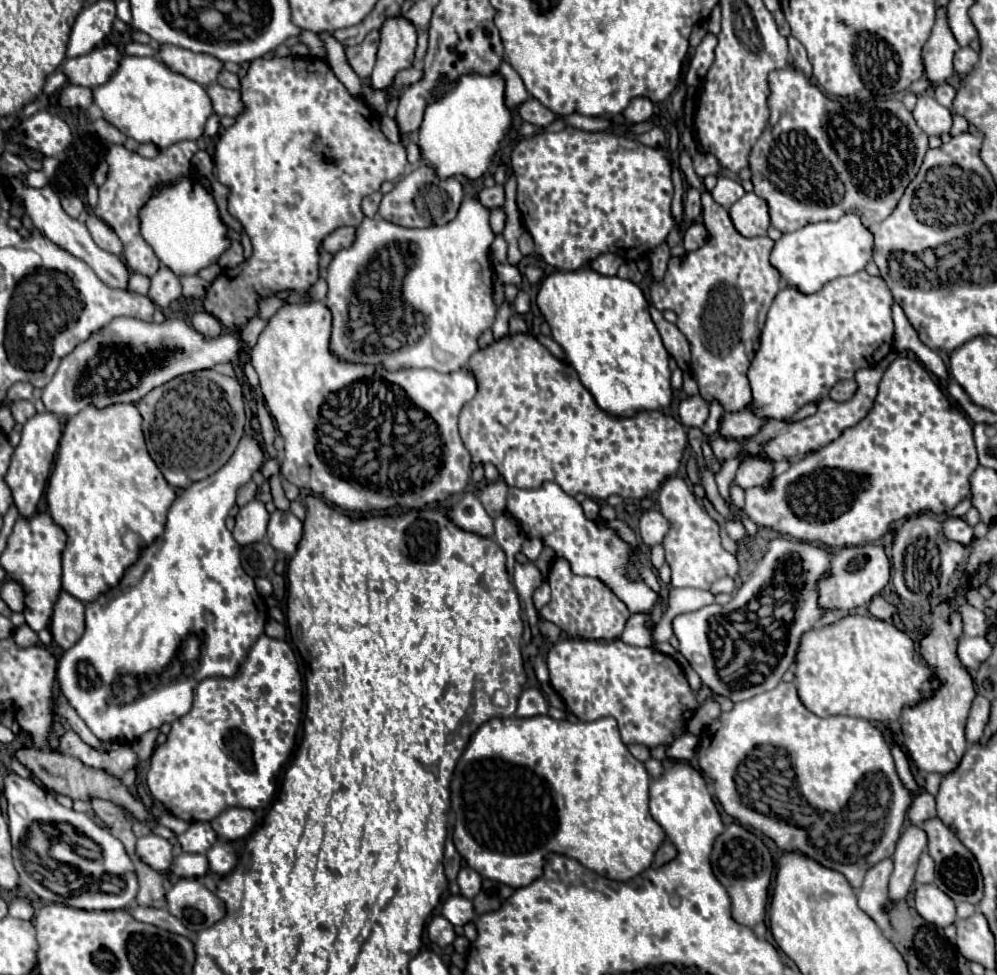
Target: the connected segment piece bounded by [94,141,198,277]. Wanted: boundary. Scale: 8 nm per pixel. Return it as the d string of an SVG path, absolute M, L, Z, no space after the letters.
M180 141L172 147L160 149L156 157L146 159L134 151L124 149L122 145L110 147L106 155L106 161L110 167L108 179L98 191L100 199L98 199L98 207L94 209L94 213L102 221L106 221L116 231L120 241L124 243L124 259L126 259L126 265L134 273L152 277L160 267L160 259L156 259L156 253L146 243L146 239L140 235L140 217L138 217L140 209L156 193L158 185L174 185L178 179L192 175L192 157L196 151L198 151L198 145L194 141Z

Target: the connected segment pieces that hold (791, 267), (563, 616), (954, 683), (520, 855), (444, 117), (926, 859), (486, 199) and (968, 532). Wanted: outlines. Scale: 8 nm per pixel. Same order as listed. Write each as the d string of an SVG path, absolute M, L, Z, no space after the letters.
M844 215L838 221L810 223L798 231L782 235L772 253L770 263L786 281L788 287L796 287L804 295L812 295L822 289L824 283L854 275L866 267L872 259L872 233L860 223L858 215Z
M556 559L552 563L548 583L552 587L552 599L542 607L540 615L556 623L564 633L568 633L568 637L618 639L622 635L630 619L630 611L602 581L594 577L578 577L570 571L570 565L564 559Z
M942 603L932 613L930 633L924 635L920 641L922 645L922 657L928 661L928 665L934 669L936 677L942 681L942 687L934 691L934 695L916 707L906 707L900 717L902 735L904 735L904 747L910 753L910 759L916 763L916 767L924 773L940 773L942 777L948 775L948 771L954 771L960 765L960 759L966 751L966 735L964 725L968 719L968 711L972 705L972 699L976 697L972 677L966 673L966 669L960 665L956 657L956 641L962 635L962 623L960 617L950 609L948 603Z
M538 715L538 717L530 717L530 719L520 719L520 717L508 717L508 719L490 719L486 721L472 737L470 743L466 747L466 751L462 753L456 771L454 771L454 779L450 783L450 793L452 793L452 813L454 813L454 843L458 853L464 857L466 855L466 863L478 871L480 875L500 881L504 885L510 885L512 889L520 889L520 887L528 887L528 883L536 881L542 873L544 873L544 863L546 857L550 853L556 855L566 855L572 857L576 861L580 861L586 869L604 875L608 879L614 881L630 881L636 875L640 875L642 871L650 869L652 859L656 849L660 847L660 843L664 841L666 833L664 829L652 819L650 811L648 811L648 785L650 785L650 775L644 769L644 765L628 751L628 747L622 743L620 733L618 733L618 725L616 719L612 717L602 717L596 719L592 723L570 723L570 721L556 721L548 715Z
M496 71L492 75L468 73L456 79L438 101L426 105L424 121L418 131L418 149L422 161L436 171L438 179L464 175L480 179L514 127L514 111L506 105L506 81Z
M928 853L920 855L918 867L916 867L916 883L932 883L934 881L934 861Z
M494 185L492 189L482 189L478 193L478 199L484 207L488 209L496 209L496 207L502 207L504 205L504 199L506 199L506 193L504 193L504 185Z
M950 517L942 523L942 531L948 539L956 541L956 543L962 543L962 545L968 545L970 539L972 539L972 529L970 525L964 521L964 519L958 519L958 517Z

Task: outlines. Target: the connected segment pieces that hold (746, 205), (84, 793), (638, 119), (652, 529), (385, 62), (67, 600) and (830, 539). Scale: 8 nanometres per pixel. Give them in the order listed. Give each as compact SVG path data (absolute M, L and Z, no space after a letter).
M746 193L728 209L728 213L740 235L744 235L744 237L766 235L766 229L770 225L768 205L758 195Z
M28 747L20 749L16 753L16 757L32 773L32 777L38 779L52 793L68 795L72 799L82 799L82 801L88 801L90 797L100 797L100 799L108 799L108 801L124 807L138 821L148 821L148 817L150 817L144 803L140 799L136 799L116 775L112 775L112 773L108 773L104 769L88 767L88 765L80 763L80 759L72 759L70 755L64 755L64 753L40 751L40 749L28 749Z
M636 97L632 99L632 103L628 103L628 107L624 109L624 117L632 123L642 123L646 121L650 115L652 115L652 101L650 99L644 99L644 97Z
M658 509L644 511L640 517L640 537L646 547L660 545L670 529L670 523L664 519L664 515Z
M390 17L382 25L378 59L370 77L370 87L374 91L384 91L386 99L402 95L394 79L400 69L412 67L416 51L416 29L410 21L402 17Z
M62 591L54 605L50 633L54 641L68 651L68 647L72 647L84 633L84 603Z
M896 357L888 369L884 371L882 375L882 381L880 381L880 387L878 387L878 397L874 401L874 407L872 411L854 427L846 429L836 441L832 441L830 445L826 445L822 449L822 459L818 453L812 453L808 457L804 457L802 461L798 463L792 463L790 469L786 473L782 473L780 477L776 477L774 481L774 489L764 489L764 487L752 487L752 489L746 489L746 503L744 503L744 511L748 513L748 517L760 525L760 527L770 527L774 531L780 531L784 535L790 535L792 539L798 539L798 541L822 541L826 543L828 547L850 547L850 545L862 545L862 543L870 543L870 541L876 541L880 539L888 527L894 523L894 521L900 521L900 519L908 519L908 517L914 517L914 515L920 515L920 513L934 513L934 515L944 515L948 513L950 509L954 509L962 499L970 497L970 475L972 471L976 469L976 449L974 449L974 439L972 439L972 425L970 421L950 405L948 397L938 389L938 385L932 381L930 373L924 369L924 365L920 365L916 359L910 359L910 357Z

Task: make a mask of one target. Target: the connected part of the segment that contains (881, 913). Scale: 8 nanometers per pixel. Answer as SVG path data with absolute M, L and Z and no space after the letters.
M882 859L880 863L876 863L876 867L868 869L864 883L858 891L860 909L866 915L870 915L882 931L888 929L888 913L882 907L886 905L890 873L892 873L892 859Z

